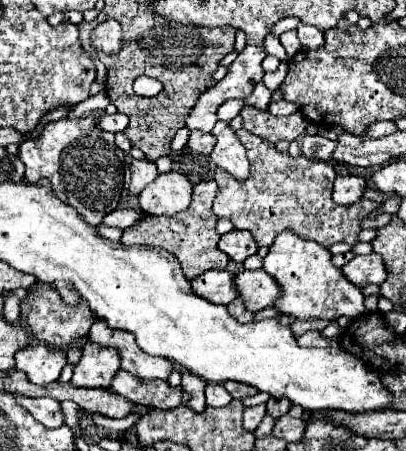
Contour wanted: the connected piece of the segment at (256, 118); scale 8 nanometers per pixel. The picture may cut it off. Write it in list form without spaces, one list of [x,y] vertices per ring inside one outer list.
[[[243,107],[239,115],[243,119],[243,127],[249,133],[259,135],[271,145],[277,145],[283,139],[295,141],[299,135],[303,135],[309,123],[301,113],[293,113],[289,117],[273,117],[267,109],[257,109],[257,107]]]

